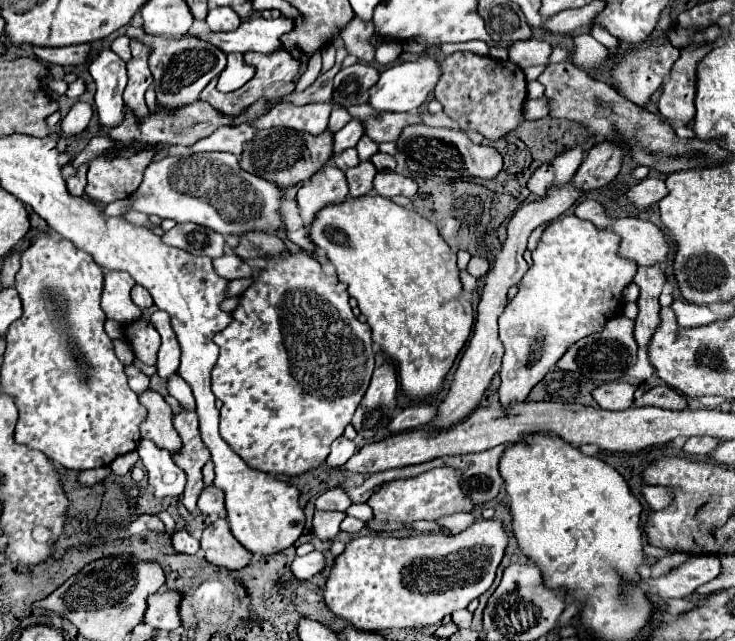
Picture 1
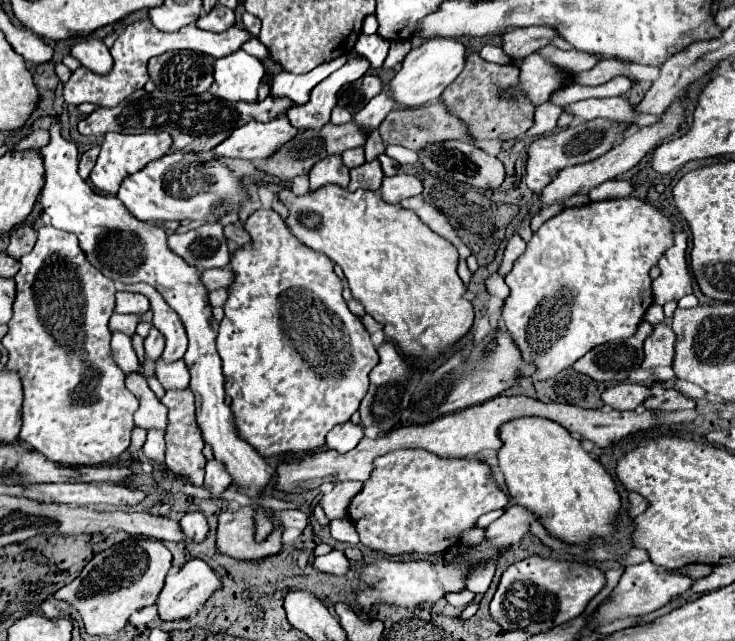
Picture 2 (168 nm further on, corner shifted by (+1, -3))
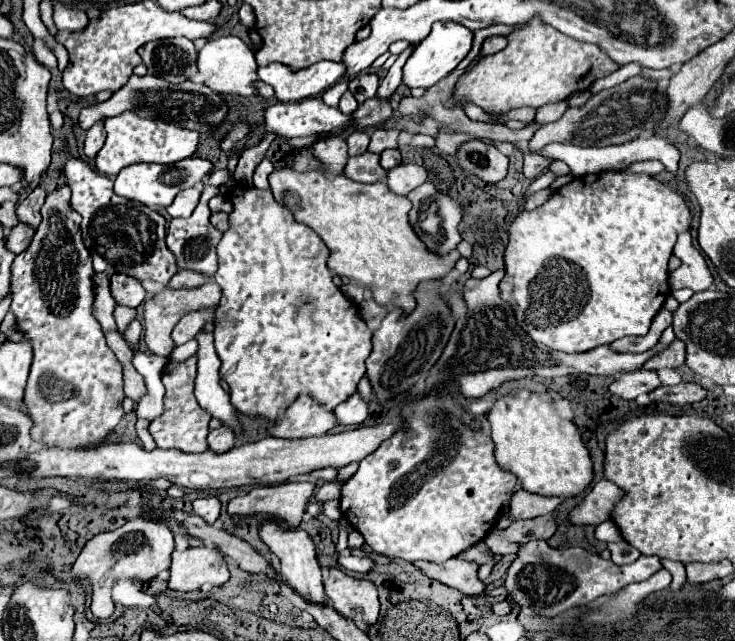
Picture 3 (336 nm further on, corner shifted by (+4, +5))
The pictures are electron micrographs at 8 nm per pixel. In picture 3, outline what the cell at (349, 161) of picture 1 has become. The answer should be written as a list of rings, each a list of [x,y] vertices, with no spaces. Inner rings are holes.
[[[355,130],[347,136],[347,144],[349,144],[349,156],[359,156],[363,152],[367,152],[369,146],[369,134]]]

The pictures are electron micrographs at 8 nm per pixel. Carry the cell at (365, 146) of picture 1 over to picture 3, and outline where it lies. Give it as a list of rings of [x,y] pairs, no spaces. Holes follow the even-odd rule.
[[[377,128],[377,130],[371,134],[369,150],[381,154],[381,152],[387,150],[387,148],[397,148],[397,136],[399,136],[399,130],[389,130],[389,128],[383,128],[383,130],[381,130],[381,128]]]

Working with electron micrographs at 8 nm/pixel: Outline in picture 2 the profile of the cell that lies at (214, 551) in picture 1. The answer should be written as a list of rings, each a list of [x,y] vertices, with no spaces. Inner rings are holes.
[[[246,506],[236,512],[222,512],[218,516],[218,552],[238,560],[262,560],[278,554],[282,548],[282,528],[278,526],[262,542],[254,538],[256,508]]]

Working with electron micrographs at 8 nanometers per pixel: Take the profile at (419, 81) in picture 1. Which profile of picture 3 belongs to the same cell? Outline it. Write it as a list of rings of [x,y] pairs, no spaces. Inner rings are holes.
[[[437,22],[433,24],[429,36],[425,40],[421,40],[411,56],[407,58],[405,66],[403,66],[403,84],[413,90],[413,88],[431,88],[435,86],[441,78],[445,78],[451,70],[457,68],[457,64],[467,56],[469,48],[471,48],[471,40],[473,40],[473,32],[465,30],[461,24],[457,22]]]

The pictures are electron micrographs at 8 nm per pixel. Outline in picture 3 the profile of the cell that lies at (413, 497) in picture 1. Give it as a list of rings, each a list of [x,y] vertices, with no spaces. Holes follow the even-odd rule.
[[[429,394],[405,406],[401,418],[407,420],[407,428],[395,432],[393,438],[365,456],[365,460],[359,462],[359,470],[343,484],[341,512],[353,528],[363,534],[373,552],[405,562],[445,562],[483,540],[493,528],[501,504],[513,494],[517,478],[497,466],[493,454],[495,444],[485,430],[469,432],[469,428],[459,422],[461,412],[465,410],[455,404],[451,394]]]

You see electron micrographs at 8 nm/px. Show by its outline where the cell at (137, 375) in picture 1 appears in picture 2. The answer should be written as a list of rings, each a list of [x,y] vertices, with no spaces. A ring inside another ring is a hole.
[[[114,330],[112,332],[112,356],[116,360],[116,364],[122,368],[122,372],[138,372],[140,364],[136,358],[136,352],[132,348],[132,340],[130,336]]]

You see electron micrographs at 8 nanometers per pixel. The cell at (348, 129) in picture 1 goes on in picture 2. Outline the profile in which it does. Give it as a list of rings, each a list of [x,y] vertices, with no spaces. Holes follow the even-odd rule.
[[[384,88],[378,96],[374,96],[366,108],[362,108],[356,116],[354,122],[364,128],[364,130],[376,130],[380,126],[380,122],[384,122],[384,118],[388,116],[388,112],[394,108],[396,104],[392,104],[392,100],[388,100],[388,88]]]

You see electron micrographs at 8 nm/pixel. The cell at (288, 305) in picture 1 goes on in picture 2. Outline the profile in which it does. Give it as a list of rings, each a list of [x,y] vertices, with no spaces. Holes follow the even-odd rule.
[[[264,208],[256,210],[254,214],[248,216],[248,220],[244,222],[244,228],[252,240],[250,240],[250,244],[244,244],[238,250],[234,250],[230,256],[230,268],[232,268],[234,280],[228,286],[228,300],[224,304],[224,320],[220,322],[220,332],[218,332],[218,340],[216,340],[218,354],[222,358],[224,378],[226,378],[226,394],[232,398],[232,412],[236,418],[236,428],[238,428],[238,434],[248,444],[252,444],[262,456],[290,456],[290,454],[314,452],[326,444],[326,434],[336,424],[348,422],[350,416],[358,410],[358,406],[368,390],[368,374],[378,364],[378,352],[370,340],[370,334],[362,326],[360,318],[348,310],[348,306],[342,298],[342,280],[336,276],[334,262],[326,254],[310,250],[296,236],[292,236],[292,232],[288,230],[282,216],[274,210],[264,210]]]

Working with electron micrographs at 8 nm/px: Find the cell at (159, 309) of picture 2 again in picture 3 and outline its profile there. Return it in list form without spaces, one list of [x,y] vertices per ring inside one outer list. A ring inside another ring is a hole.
[[[211,306],[211,308],[205,308],[205,310],[193,310],[193,312],[183,314],[183,318],[173,328],[173,342],[175,344],[185,344],[191,338],[195,338],[195,334],[201,332],[205,328],[205,324],[215,320],[215,310],[217,310],[217,306]]]

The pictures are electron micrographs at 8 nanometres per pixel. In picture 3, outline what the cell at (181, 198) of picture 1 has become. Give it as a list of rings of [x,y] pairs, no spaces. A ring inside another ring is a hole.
[[[193,156],[193,158],[183,158],[175,164],[131,164],[127,168],[123,168],[117,178],[115,178],[115,192],[123,198],[129,198],[129,200],[135,200],[135,202],[141,202],[145,206],[169,206],[173,202],[173,198],[187,190],[187,188],[193,188],[195,184],[203,182],[203,178],[207,178],[213,170],[213,164],[211,160],[207,158],[199,158],[199,156]]]

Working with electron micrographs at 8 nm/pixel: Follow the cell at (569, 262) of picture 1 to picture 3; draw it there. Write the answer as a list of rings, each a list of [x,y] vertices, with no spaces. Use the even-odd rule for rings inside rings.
[[[601,172],[601,174],[589,174],[583,178],[575,178],[571,184],[559,188],[553,192],[553,196],[539,206],[533,212],[521,214],[509,228],[509,244],[505,250],[505,278],[499,284],[501,298],[513,308],[517,324],[535,340],[545,344],[551,350],[559,352],[585,352],[603,344],[611,344],[617,338],[623,336],[643,336],[647,334],[653,316],[659,312],[661,304],[667,298],[667,262],[673,252],[675,240],[679,232],[685,232],[691,224],[691,212],[675,190],[667,188],[665,184],[657,182],[655,178],[647,174],[623,174],[623,172]]]

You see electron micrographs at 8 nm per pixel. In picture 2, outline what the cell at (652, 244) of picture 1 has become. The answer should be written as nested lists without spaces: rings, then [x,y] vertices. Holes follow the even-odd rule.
[[[676,232],[674,246],[660,258],[658,266],[662,270],[660,278],[654,280],[654,304],[664,306],[666,302],[680,300],[686,294],[692,294],[692,274],[686,262],[688,236],[684,232]]]

